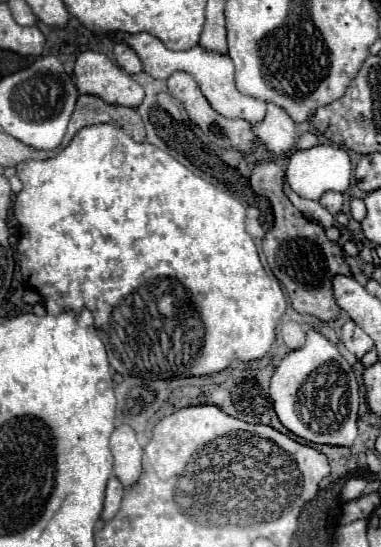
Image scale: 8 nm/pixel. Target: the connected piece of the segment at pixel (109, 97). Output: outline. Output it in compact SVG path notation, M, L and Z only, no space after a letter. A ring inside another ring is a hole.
M85 51L75 61L75 83L79 93L97 95L109 105L139 107L145 91L143 87L103 53Z

